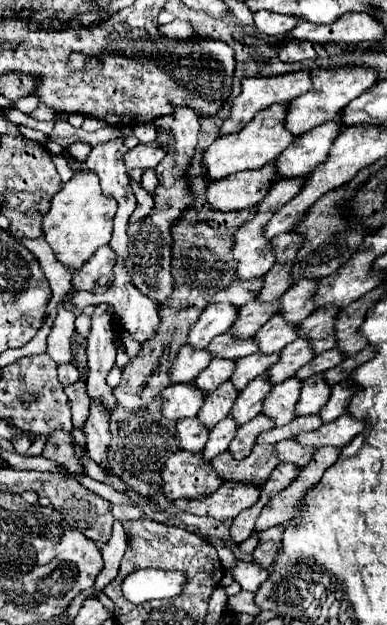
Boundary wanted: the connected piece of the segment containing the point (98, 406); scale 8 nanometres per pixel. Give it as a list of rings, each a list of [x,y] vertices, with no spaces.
[[[90,399],[90,415],[88,415],[88,419],[86,419],[86,423],[84,423],[84,433],[86,433],[86,449],[88,449],[88,455],[90,455],[90,459],[94,459],[98,465],[102,465],[106,471],[110,471],[108,469],[108,465],[106,465],[106,449],[108,449],[108,443],[110,443],[110,431],[108,431],[108,415],[106,415],[106,411],[102,411],[102,403],[94,403],[92,399]]]

